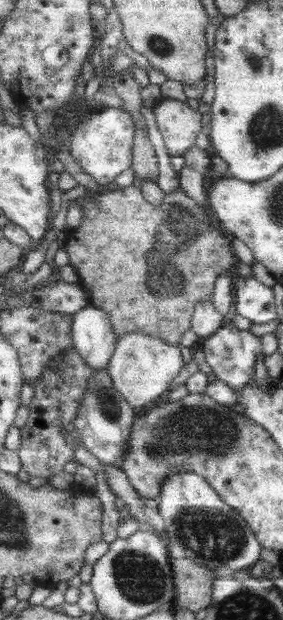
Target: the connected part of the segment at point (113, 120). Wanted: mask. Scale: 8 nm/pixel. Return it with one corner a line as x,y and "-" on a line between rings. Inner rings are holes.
105,107
100,111
85,112
74,122
69,134
71,154
80,168
101,185
108,185
123,170
131,167
135,126
129,113
121,108

